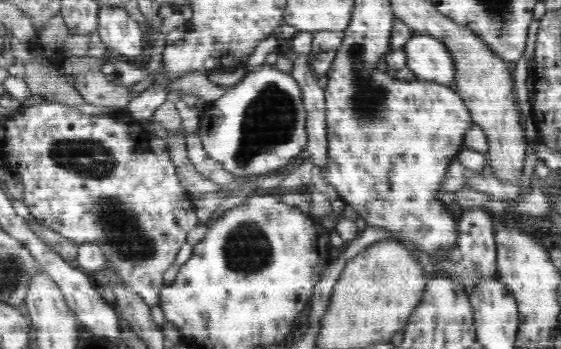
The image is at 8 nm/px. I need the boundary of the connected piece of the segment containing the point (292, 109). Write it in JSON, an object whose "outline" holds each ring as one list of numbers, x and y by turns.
{"outline":[[263,66,249,72,243,82,231,86,219,99,200,109,198,137,205,153,235,177,259,176,285,168,308,141,302,95,298,80,277,68]]}

